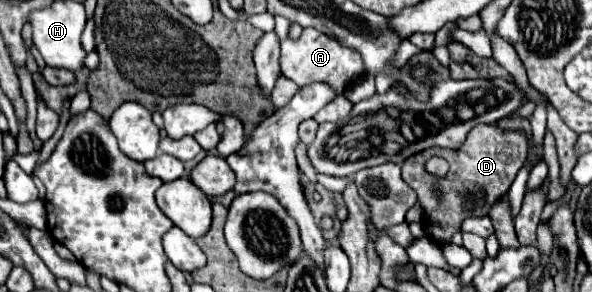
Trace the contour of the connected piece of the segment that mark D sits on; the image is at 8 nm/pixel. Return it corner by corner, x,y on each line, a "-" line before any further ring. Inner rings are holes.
478,124
478,126
474,126
474,128
472,128
472,130
470,130
470,134
468,134
468,138
466,138
466,142
464,142
464,146
462,146
462,148
460,148
460,150
442,150
442,148
428,148
428,150
422,150
422,152
418,152
418,154
414,154
414,156
410,156
410,158
406,158
406,160
404,160
404,162
402,162
402,178
404,178
404,180
406,180
406,182
408,182
408,184
410,184
410,186
412,186
412,188
414,188
414,190
416,190
416,194
418,194
418,204
420,204
420,206
422,206
422,210
424,210
424,218
422,218
422,226
424,226
424,232
426,232
426,236
428,236
428,238
430,238
430,240
432,240
432,242
436,242
436,244
450,244
450,242
452,242
452,236
454,236
454,234
456,234
456,232
458,232
458,230
460,230
460,224
462,224
462,222
464,222
464,218
470,218
470,216
478,216
478,218
482,218
482,216
488,216
488,212
490,212
490,206
494,206
494,200
498,200
498,198
504,198
504,196
506,196
506,194
508,194
508,188
510,188
510,186
512,186
512,182
514,182
514,178
516,178
516,174
518,174
518,170
520,170
520,168
522,168
522,166
524,166
524,162
526,162
526,156
528,156
528,154
526,154
526,152
528,152
528,140
526,140
526,136
524,136
524,134
520,134
520,132
506,132
506,130
500,130
500,128
498,128
498,126
492,126
492,124
-
432,156
442,156
442,158
444,158
444,160
448,160
448,164
450,164
450,172
448,172
448,176
446,176
446,178
442,178
442,180
436,180
436,178
434,178
434,176
430,176
430,174
426,174
426,172
424,172
424,162
426,162
426,160
428,160
428,158
432,158

